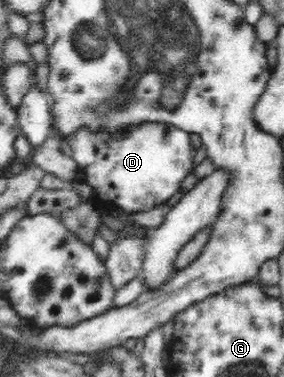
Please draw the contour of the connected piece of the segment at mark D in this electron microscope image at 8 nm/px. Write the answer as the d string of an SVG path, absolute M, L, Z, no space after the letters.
M145 123L129 129L128 133L110 137L102 131L90 133L81 129L77 135L71 137L72 158L77 162L79 170L85 170L85 182L93 187L93 197L113 203L122 212L137 213L149 211L157 206L162 206L167 200L179 191L181 183L190 175L193 169L195 150L191 147L190 135L168 125L160 123Z

